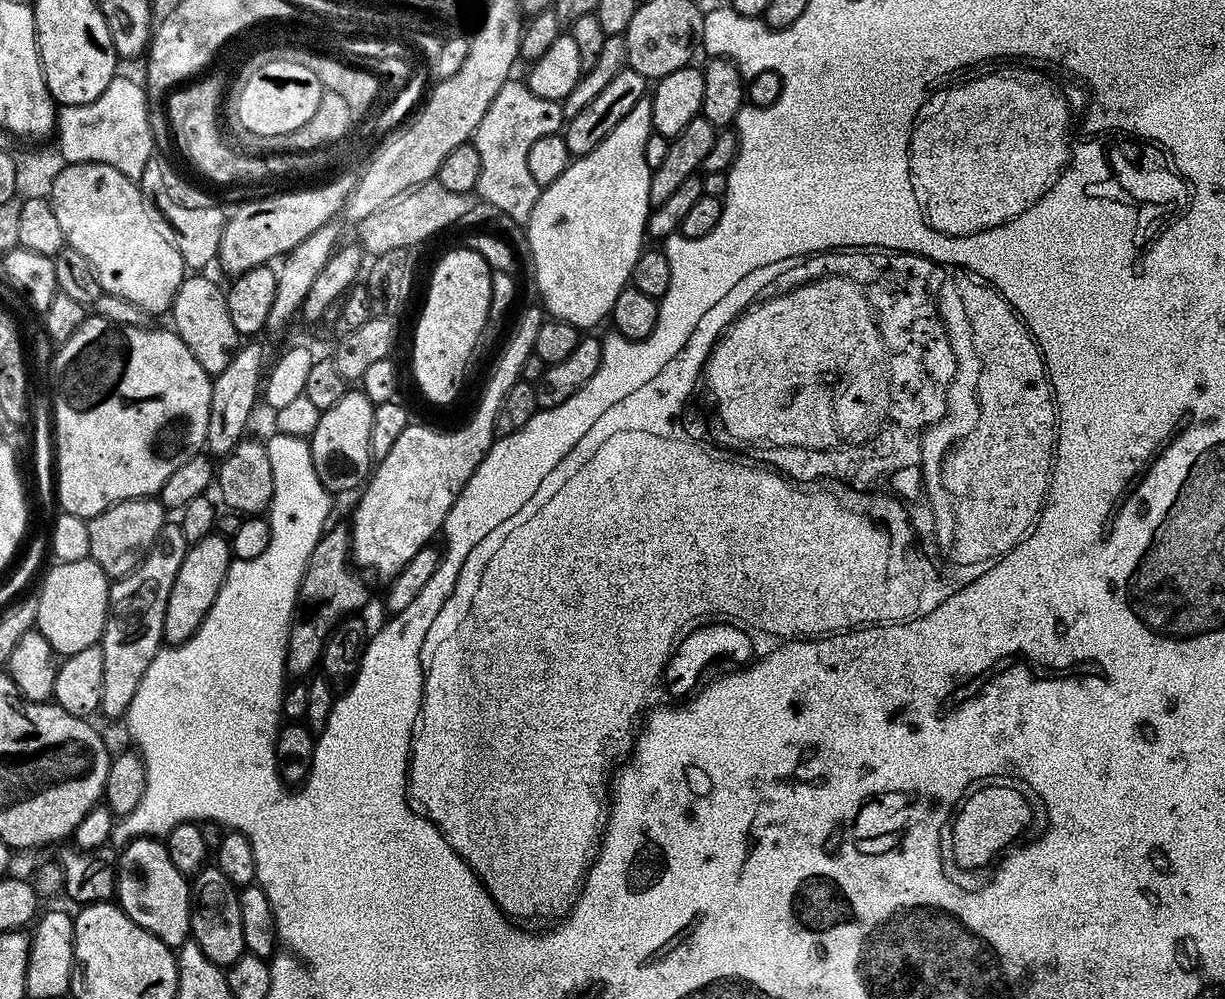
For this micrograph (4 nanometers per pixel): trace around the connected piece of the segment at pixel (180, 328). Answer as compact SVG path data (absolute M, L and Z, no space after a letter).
M208 274L185 275L172 299L170 317L176 335L182 338L182 342L186 342L186 350L198 358L198 366L202 366L202 370L214 377L230 366L230 358L236 356L242 337L238 330L234 330L234 321L230 319L225 289L219 288L210 277L204 275Z

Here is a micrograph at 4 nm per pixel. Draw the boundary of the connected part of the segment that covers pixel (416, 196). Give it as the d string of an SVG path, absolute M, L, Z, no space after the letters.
M435 182L419 184L417 188L409 188L408 191L390 198L390 202L384 203L379 210L374 210L374 214L359 221L358 243L372 258L399 248L411 250L415 244L430 239L435 232L444 232L451 224L466 219L475 204L478 204L478 200L471 192L454 194L454 190L446 190L446 186Z

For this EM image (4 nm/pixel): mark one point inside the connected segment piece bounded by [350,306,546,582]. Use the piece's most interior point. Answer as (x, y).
(407, 497)

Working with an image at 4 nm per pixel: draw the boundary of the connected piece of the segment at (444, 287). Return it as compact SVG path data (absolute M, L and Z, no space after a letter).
M457 246L436 264L428 297L412 336L412 376L420 392L432 404L448 404L460 392L460 379L473 359L482 326L488 321L492 268L474 250Z

